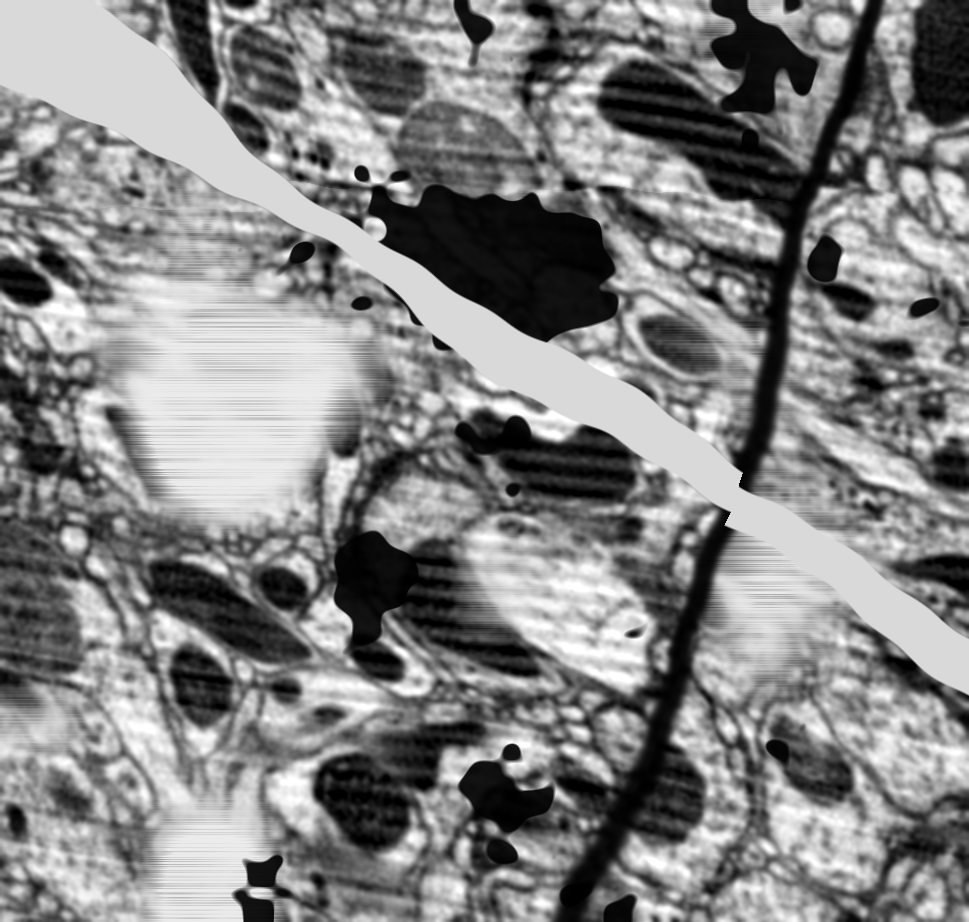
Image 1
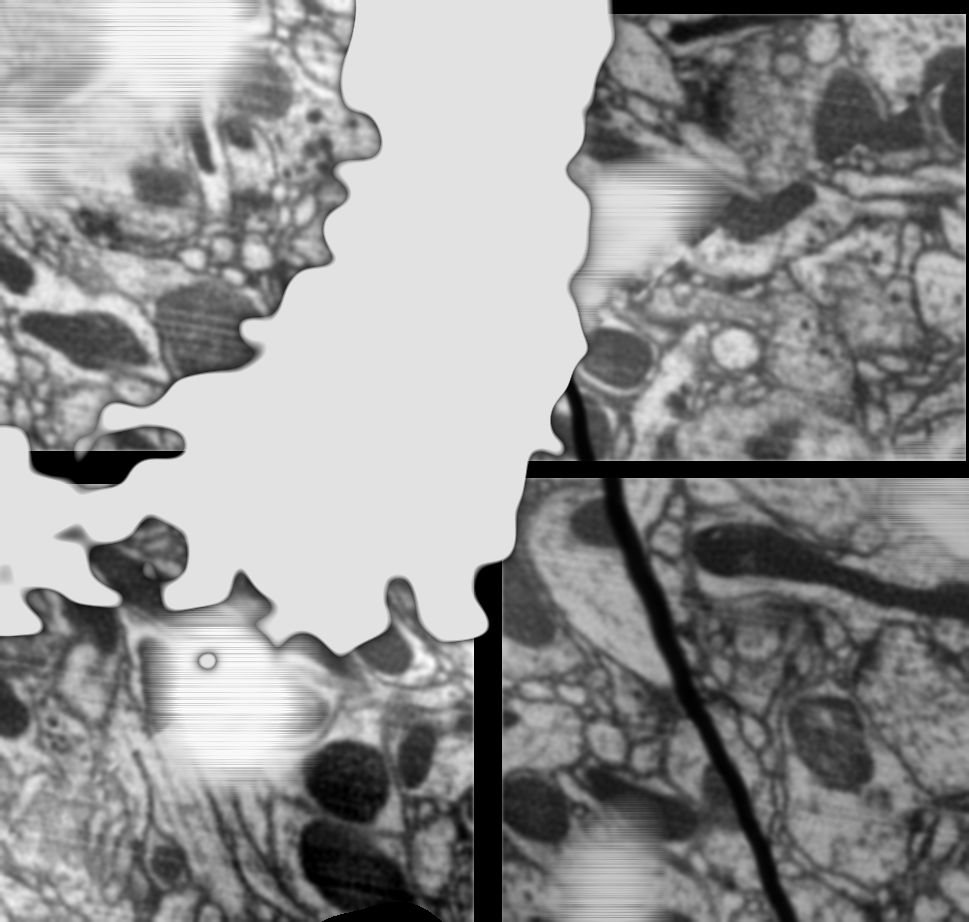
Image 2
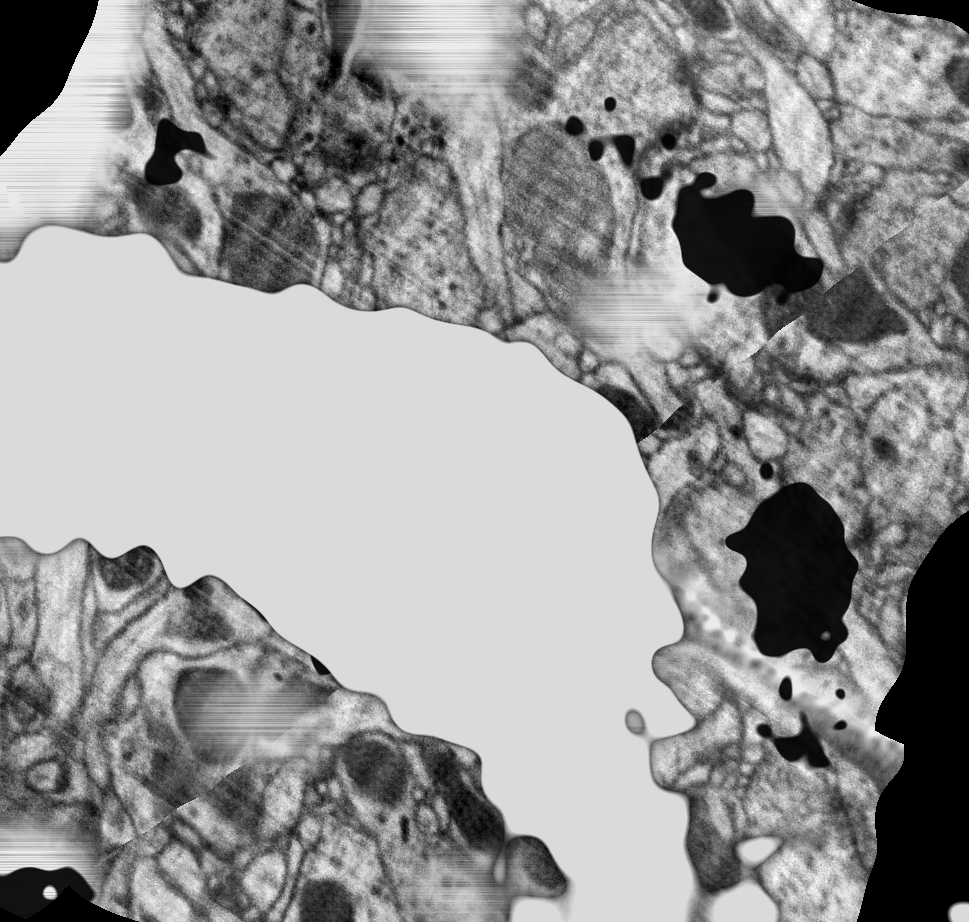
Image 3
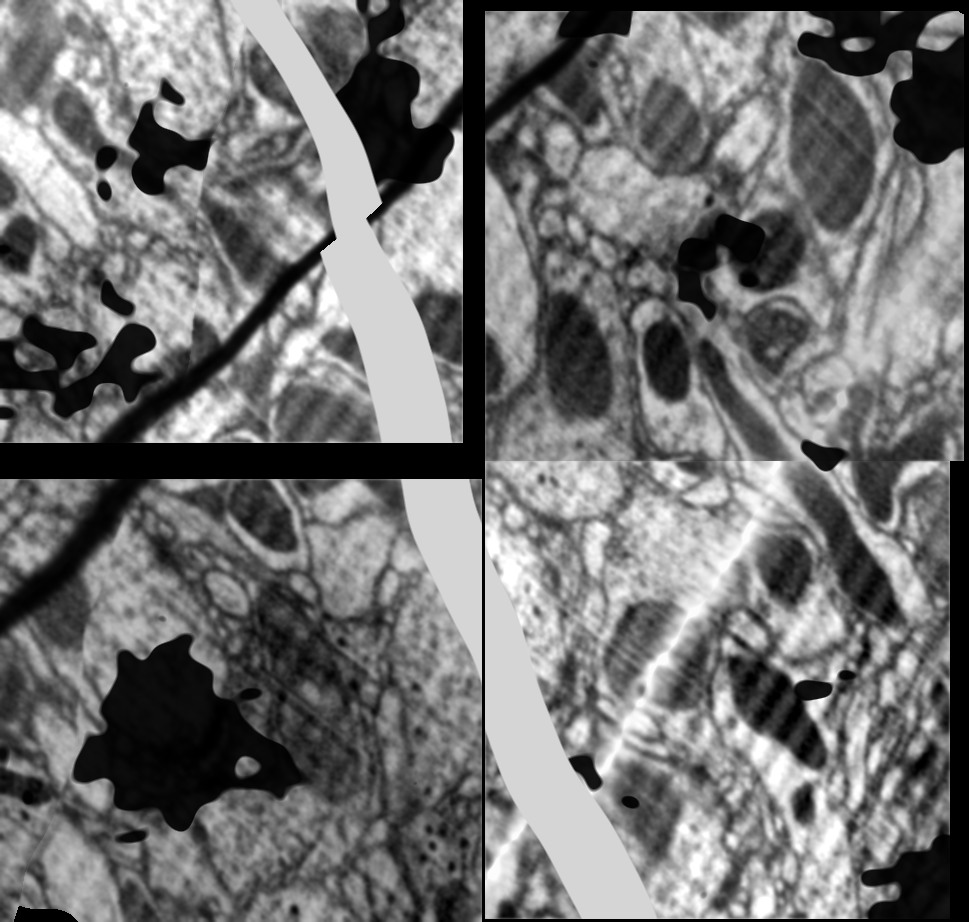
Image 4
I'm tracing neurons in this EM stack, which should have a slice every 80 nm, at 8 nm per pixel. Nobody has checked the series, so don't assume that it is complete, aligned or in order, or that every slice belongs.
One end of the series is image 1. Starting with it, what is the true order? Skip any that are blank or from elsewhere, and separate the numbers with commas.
1, 3, 2, 4

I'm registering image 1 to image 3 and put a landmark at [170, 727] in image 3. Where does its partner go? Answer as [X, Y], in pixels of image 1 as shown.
[326, 820]

